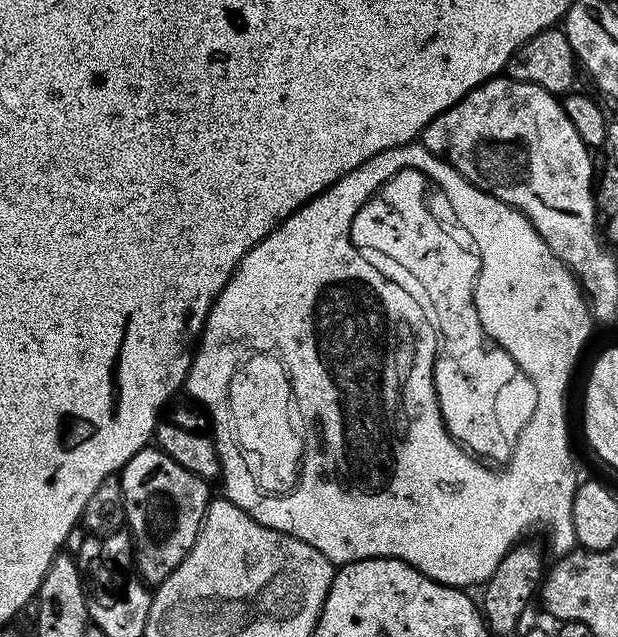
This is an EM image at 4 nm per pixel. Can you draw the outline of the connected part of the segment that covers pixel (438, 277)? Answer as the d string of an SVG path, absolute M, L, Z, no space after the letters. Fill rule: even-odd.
M413 143L413 144L410 144L410 145L400 145L400 146L399 146L399 147L398 147L398 148L396 148L396 149L391 149L391 150L390 150L390 151L382 151L382 152L381 152L381 153L379 153L379 154L378 154L378 155L374 155L374 156L373 156L373 157L371 157L371 158L370 158L370 159L366 159L366 163L362 163L362 164L361 164L361 165L359 165L359 166L358 166L358 167L354 167L354 171L350 171L350 172L349 172L349 173L347 173L347 174L346 174L346 175L342 175L342 179L338 179L338 180L337 180L337 181L336 181L336 182L335 182L335 183L333 183L333 185L331 185L331 186L330 186L330 187L329 187L329 189L327 189L327 190L326 190L326 191L322 191L322 192L321 192L321 193L320 193L320 194L318 194L318 196L317 196L317 197L315 197L315 198L314 198L314 199L310 199L310 200L309 200L309 201L308 201L308 202L306 202L306 203L305 203L305 205L303 205L303 206L302 206L302 208L300 208L300 209L299 209L299 210L298 210L298 211L294 211L294 212L293 212L293 213L292 213L292 214L290 214L290 215L289 215L289 216L288 216L288 217L287 217L287 219L285 219L285 221L284 221L284 222L282 222L282 223L281 223L281 224L280 224L280 225L279 225L279 227L278 227L278 228L276 228L276 229L275 229L275 230L274 230L274 231L270 231L270 235L266 235L266 236L265 236L265 237L263 237L263 238L262 238L262 239L261 239L261 241L259 241L259 243L257 243L257 244L256 244L256 246L254 246L254 248L253 248L253 249L251 249L251 250L250 250L250 251L246 251L246 255L245 255L245 256L244 256L244 258L243 258L243 259L242 259L242 260L240 260L240 262L239 262L239 263L238 263L238 267L237 267L237 268L236 268L236 269L235 269L235 270L234 270L234 272L233 272L233 273L232 273L232 274L231 274L231 275L230 275L230 279L229 279L229 280L228 280L228 282L227 282L227 283L226 283L226 287L222 287L222 291L221 291L221 292L220 292L220 293L219 293L219 295L217 295L217 297L216 297L216 302L214 302L214 303L213 303L213 305L212 305L212 310L211 310L211 311L210 311L210 312L208 312L208 318L207 318L207 319L206 319L206 323L205 323L205 324L204 324L204 332L203 332L203 333L201 333L201 334L200 334L200 336L199 336L199 338L198 338L198 344L197 344L197 345L196 345L196 346L195 346L195 349L194 349L194 352L193 352L193 354L192 354L192 362L191 362L191 363L190 363L190 371L189 371L189 372L188 372L188 378L187 378L187 379L186 379L186 380L185 380L185 381L184 381L184 389L185 389L185 390L186 390L186 393L189 393L189 395L190 395L190 396L192 396L192 397L193 397L193 399L194 399L194 400L196 400L196 401L197 401L197 403L198 403L198 404L200 404L200 405L201 405L201 407L202 407L202 408L204 408L204 409L205 409L205 411L206 411L206 412L208 412L208 417L209 417L209 419L210 419L210 420L212 420L212 429L211 429L211 428L210 428L210 436L211 436L211 438L212 438L212 440L213 440L213 441L215 441L215 443L216 443L216 454L217 454L217 455L218 455L218 459L219 459L219 460L220 460L220 475L219 475L219 480L220 480L220 481L221 481L221 482L223 482L223 481L224 481L224 493L222 493L222 497L223 497L223 500L226 500L226 501L229 501L229 502L230 502L230 503L234 503L234 504L235 504L235 505L237 505L237 506L238 506L238 507L242 507L242 511L246 511L246 515L250 515L250 519L254 519L254 520L255 520L255 521L257 521L257 522L258 522L258 523L262 523L262 527L270 527L270 528L271 528L271 529L273 529L273 530L274 530L274 531L282 531L282 532L283 532L283 533L285 533L285 534L286 534L286 535L290 535L290 536L291 536L291 537L293 537L293 538L294 538L294 539L302 539L302 543L310 543L310 547L314 547L314 551L322 551L322 555L326 555L326 559L330 559L330 560L331 560L331 561L332 561L332 563L333 563L333 566L336 566L336 567L339 567L339 566L342 566L342 565L349 565L349 564L350 564L350 562L351 562L351 561L361 561L361 560L362 560L362 559L374 559L374 558L375 558L375 557L393 557L393 558L394 558L394 559L398 559L398 560L399 560L399 561L404 561L404 562L405 562L405 563L406 563L406 564L408 564L408 565L409 565L409 566L410 566L410 567L414 567L414 568L415 568L415 569L416 569L416 570L418 570L418 572L419 572L419 573L421 573L421 574L422 574L422 575L426 575L426 576L427 576L427 577L429 577L429 578L430 578L430 579L434 579L434 580L435 580L435 581L437 581L437 582L438 582L438 583L442 583L442 584L443 584L443 585L454 585L454 586L457 586L457 587L469 587L469 586L468 586L468 585L476 585L476 587L480 587L480 586L483 586L483 584L484 584L484 582L486 582L486 581L488 581L488 580L489 580L489 579L490 579L490 575L494 575L494 571L495 571L495 570L496 570L496 568L497 568L497 567L498 567L498 563L502 563L502 559L503 559L503 558L504 558L504 557L505 557L505 556L506 556L506 555L507 555L507 554L508 554L508 552L510 552L510 550L511 550L511 549L512 549L512 546L513 546L513 545L515 545L515 544L517 544L517 542L519 542L519 541L520 541L520 540L521 540L521 538L523 538L523 537L520 537L520 536L522 536L522 535L523 535L523 533L528 533L528 532L530 532L530 531L531 531L531 529L536 529L536 528L538 528L538 527L539 527L539 525L541 525L541 527L542 527L542 528L544 528L544 529L545 529L545 531L546 531L546 532L548 532L548 545L549 545L549 547L550 547L550 548L552 548L552 549L553 549L553 551L554 551L554 552L556 552L556 555L563 555L563 554L566 554L566 553L571 553L571 552L572 552L572 550L573 550L573 549L575 549L575 548L577 548L577 544L576 544L576 536L575 536L575 535L574 535L574 519L573 519L573 518L572 518L572 508L573 508L573 507L574 507L574 495L575 495L575 494L576 494L576 487L577 487L577 484L578 484L578 476L577 476L577 477L576 477L576 469L575 469L575 467L574 467L574 466L572 466L572 465L571 465L571 463L570 463L570 462L568 462L568 409L567 409L567 407L566 407L566 406L564 406L564 400L566 400L566 399L567 399L567 397L568 397L568 384L570 384L570 383L571 383L571 381L572 381L572 372L574 372L574 371L575 371L575 369L576 369L576 360L578 360L578 359L579 359L579 357L580 357L580 352L582 352L582 351L583 351L583 349L584 349L584 344L586 344L586 343L587 343L587 341L588 341L588 336L590 336L590 335L591 335L591 333L592 333L592 328L594 328L594 322L593 322L593 319L592 319L592 313L591 313L591 312L590 312L590 310L589 310L589 309L588 309L588 303L587 303L587 300L586 300L586 298L585 298L585 296L584 296L584 294L583 294L583 292L582 292L582 290L581 290L581 288L580 288L580 283L579 283L579 280L578 280L578 278L577 278L577 276L576 276L576 274L575 274L575 273L573 273L573 272L572 272L572 270L571 270L571 269L569 269L569 268L568 268L568 266L566 266L566 265L563 265L563 263L561 263L561 261L560 261L560 260L559 260L559 259L558 259L558 255L554 255L554 251L550 251L550 247L549 247L549 246L548 246L548 244L546 244L546 243L545 243L545 242L544 242L544 240L543 240L543 239L542 239L542 235L538 235L538 231L534 231L534 227L533 227L533 226L532 226L532 225L531 225L531 224L530 224L530 223L529 223L529 221L527 221L527 219L525 219L525 217L524 217L524 216L522 216L522 215L521 215L521 213L519 213L519 211L517 211L517 209L511 209L511 208L510 208L510 207L509 207L509 205L507 205L507 204L506 204L506 203L502 203L502 202L501 202L501 201L499 201L499 199L498 199L498 198L497 198L497 197L495 197L495 196L494 196L494 195L490 195L490 194L489 194L489 193L487 193L487 192L486 192L486 191L482 191L482 190L481 190L481 189L479 189L479 188L478 188L478 187L477 187L477 186L476 186L476 185L475 185L475 184L474 184L474 183L470 183L470 182L469 182L469 181L467 181L467 180L466 180L466 179L465 179L465 177L463 177L463 176L462 176L462 174L461 174L461 173L460 173L460 172L459 172L459 171L457 171L457 169L456 169L456 168L455 168L455 167L453 167L453 165L450 165L450 164L448 164L448 162L447 162L447 160L445 160L445 158L444 158L444 157L443 157L443 156L440 156L440 155L437 155L437 154L435 154L435 153L432 153L432 152L430 152L430 151L429 151L429 150L428 150L428 149L426 149L426 148L424 148L424 146L423 146L423 144L420 144L420 143ZM411 165L416 165L416 169L424 169L424 174L425 174L425 175L430 175L430 179L434 179L434 183L438 183L438 187L442 187L442 191L443 191L443 192L444 192L444 194L445 194L445 195L446 195L446 199L450 199L450 208L448 208L448 217L440 217L440 213L436 213L436 217L432 217L432 221L428 221L428 225L416 225L416 233L420 233L420 241L416 241L416 233L412 233L412 237L408 237L408 233L404 233L404 229L400 229L400 266L402 266L402 267L403 267L403 269L404 269L404 273L405 273L405 274L407 274L407 276L409 276L409 275L410 275L410 276L412 276L412 277L413 277L413 279L414 279L414 280L416 280L416 281L417 281L417 283L418 283L418 284L420 284L420 289L421 289L421 291L422 291L422 292L424 292L424 297L425 297L425 299L426 299L426 300L428 300L428 305L429 305L429 307L430 307L430 308L432 308L432 317L433 317L433 319L434 319L434 320L436 320L436 329L437 329L437 331L438 331L438 332L440 332L440 341L441 341L441 343L442 343L442 344L444 344L444 346L442 346L442 347L441 347L441 349L440 349L440 354L438 354L438 355L437 355L437 357L436 357L436 333L435 333L435 331L434 331L434 330L432 330L432 325L431 325L431 323L430 323L430 322L428 322L428 317L427 317L427 315L426 315L426 314L424 314L424 313L420 313L420 305L419 305L419 303L418 303L418 302L416 302L416 297L415 297L415 295L414 295L414 294L412 294L412 293L411 293L411 291L410 291L410 290L408 290L408 289L403 289L403 287L402 287L402 286L400 286L400 285L399 285L399 283L398 283L398 282L396 282L396 281L399 281L399 280L396 280L396 279L393 279L393 278L392 278L392 277L391 277L391 276L389 276L389 274L387 274L387 273L385 273L385 272L384 272L384 270L383 270L383 268L381 268L381 266L380 266L380 265L379 265L379 264L376 264L376 263L373 263L373 262L370 262L370 261L367 261L367 260L366 260L366 259L362 259L362 255L358 255L358 251L357 251L357 250L356 250L356 248L355 248L355 247L353 247L353 245L352 245L352 224L353 224L353 223L354 223L354 215L358 215L358 211L359 211L359 210L360 210L360 209L361 209L361 208L362 208L362 206L364 206L364 205L365 205L365 204L366 204L366 203L367 203L367 201L368 201L368 200L370 200L370 198L371 198L371 197L373 197L373 196L374 196L374 195L375 195L375 194L376 194L376 192L377 192L377 191L378 191L378 187L382 187L382 183L386 183L386 178L388 178L388 177L389 177L389 175L390 175L390 174L392 174L392 172L394 172L394 171L395 171L395 170L396 170L396 169L400 169L400 168L402 168L402 167L411 167ZM467 232L468 232L468 233L469 233L469 235L470 235L470 236L472 236L472 241L473 241L473 243L474 243L474 244L476 244L476 249L477 249L477 250L476 250L476 249L468 249L468 248L467 248L467 247L466 247L466 246L464 246L464 245L462 245L462 244L461 244L461 243L462 243L462 241L463 241L463 239L464 239L464 238L466 238L466 237L467 237L467 235L468 235L468 233L467 233ZM476 289L477 289L477 291L478 291L478 292L480 292L480 293L488 293L488 333L489 333L489 335L490 335L490 336L492 336L492 337L493 337L493 339L494 339L494 340L496 340L496 341L497 341L497 343L498 343L498 344L500 344L500 345L501 345L501 347L502 347L502 348L504 348L504 349L505 349L505 350L504 350L504 349L502 349L502 348L500 348L500 347L496 347L496 346L494 346L494 345L492 345L492 346L490 346L490 345L486 345L486 341L487 341L487 339L488 339L488 337L487 337L487 335L486 335L486 334L484 334L484 325L483 325L483 323L482 323L482 322L480 322L480 313L479 313L479 311L478 311L478 310L476 310ZM243 349L253 349L253 351L254 351L254 352L256 352L256 354L254 354L254 355L253 355L253 357L248 357L248 358L246 358L246 359L245 359L245 361L244 361L244 362L242 362L242 363L241 363L241 365L240 365L240 352L242 352L242 351L243 351ZM516 365L520 365L520 369L521 369L521 371L522 371L522 372L524 372L524 373L528 373L528 377L529 377L529 378L528 378L528 377L516 377ZM459 444L460 444L460 445L465 445L465 447L466 447L466 448L468 448L468 449L469 449L469 451L470 451L470 452L472 452L472 453L477 453L477 455L478 455L478 456L480 456L480 457L485 457L485 459L486 459L486 460L488 460L488 461L508 461L508 460L510 460L510 459L511 459L511 457L512 457L512 452L514 452L514 451L515 451L515 449L516 449L516 454L514 454L514 455L513 455L513 457L512 457L512 462L510 462L510 463L509 463L509 465L508 465L508 469L500 469L500 470L496 470L496 469L491 469L491 467L490 467L490 466L488 466L488 465L483 465L483 463L482 463L482 462L480 462L480 461L475 461L475 459L474 459L474 458L472 458L472 457L468 457L468 453L467 453L467 451L466 451L466 450L464 450L464 449L463 449L463 447L462 447L462 446L460 446L460 445L459 445Z

